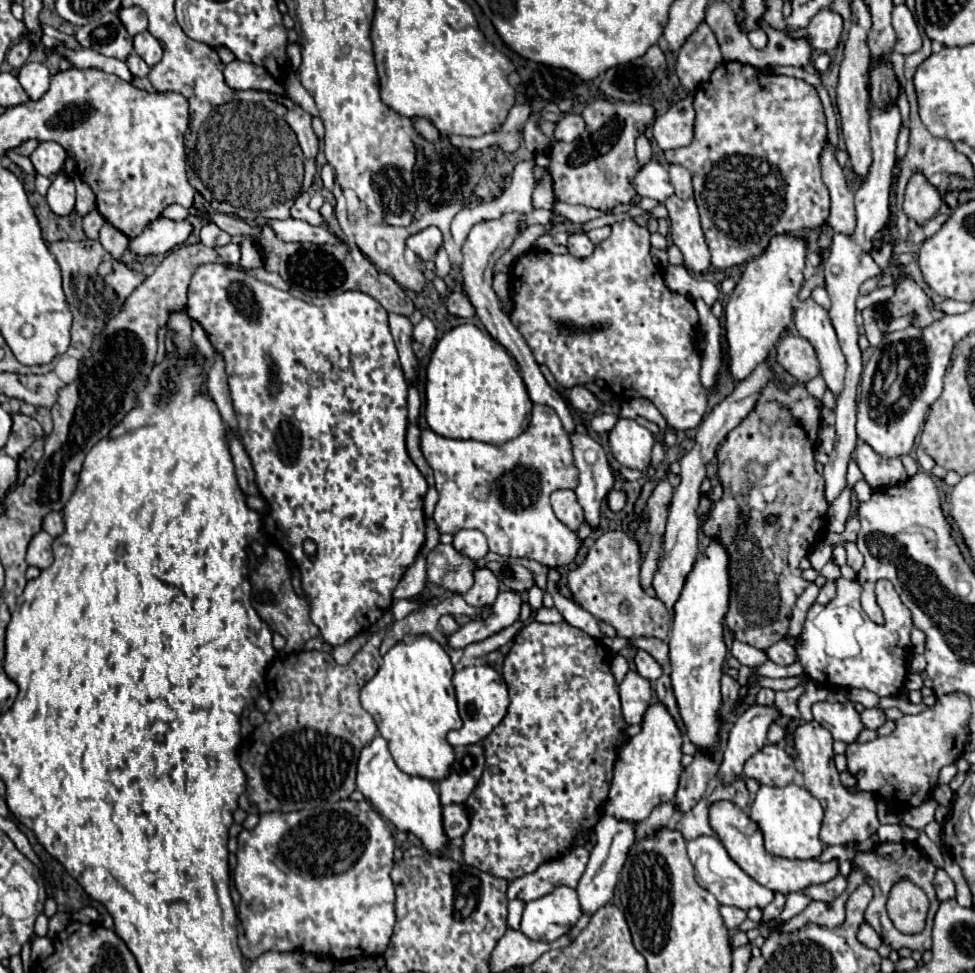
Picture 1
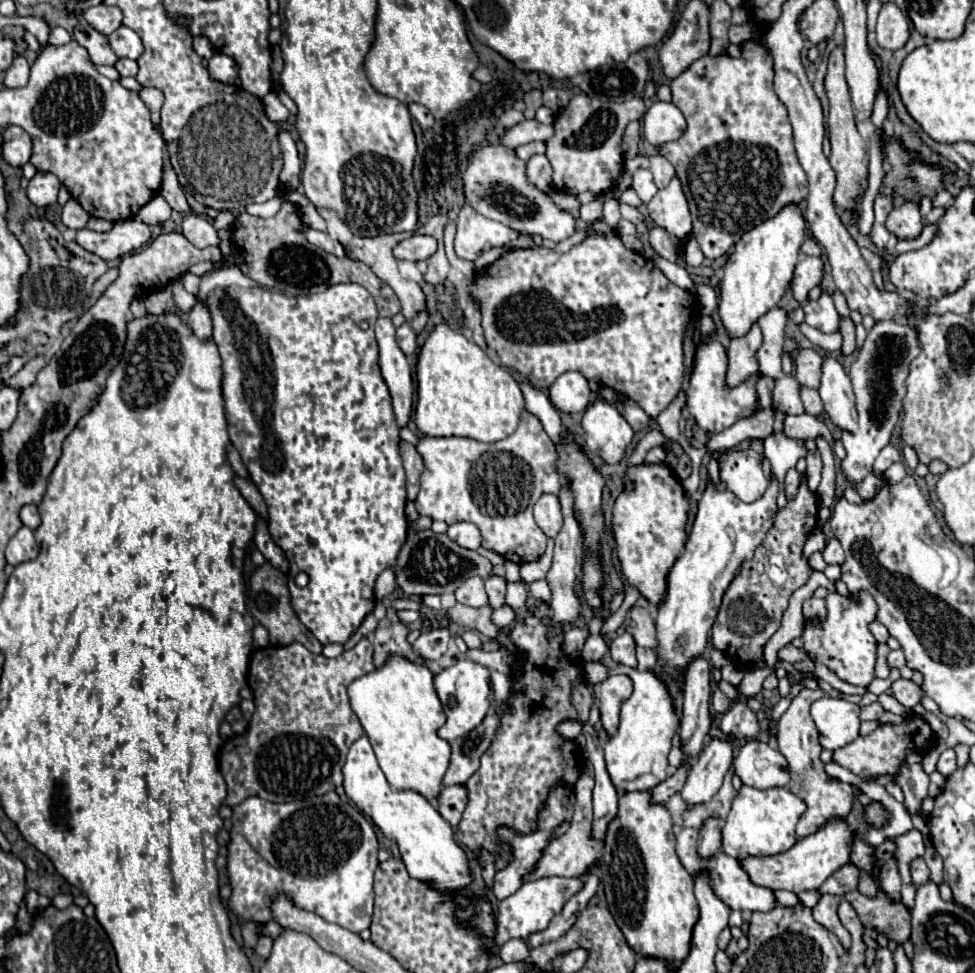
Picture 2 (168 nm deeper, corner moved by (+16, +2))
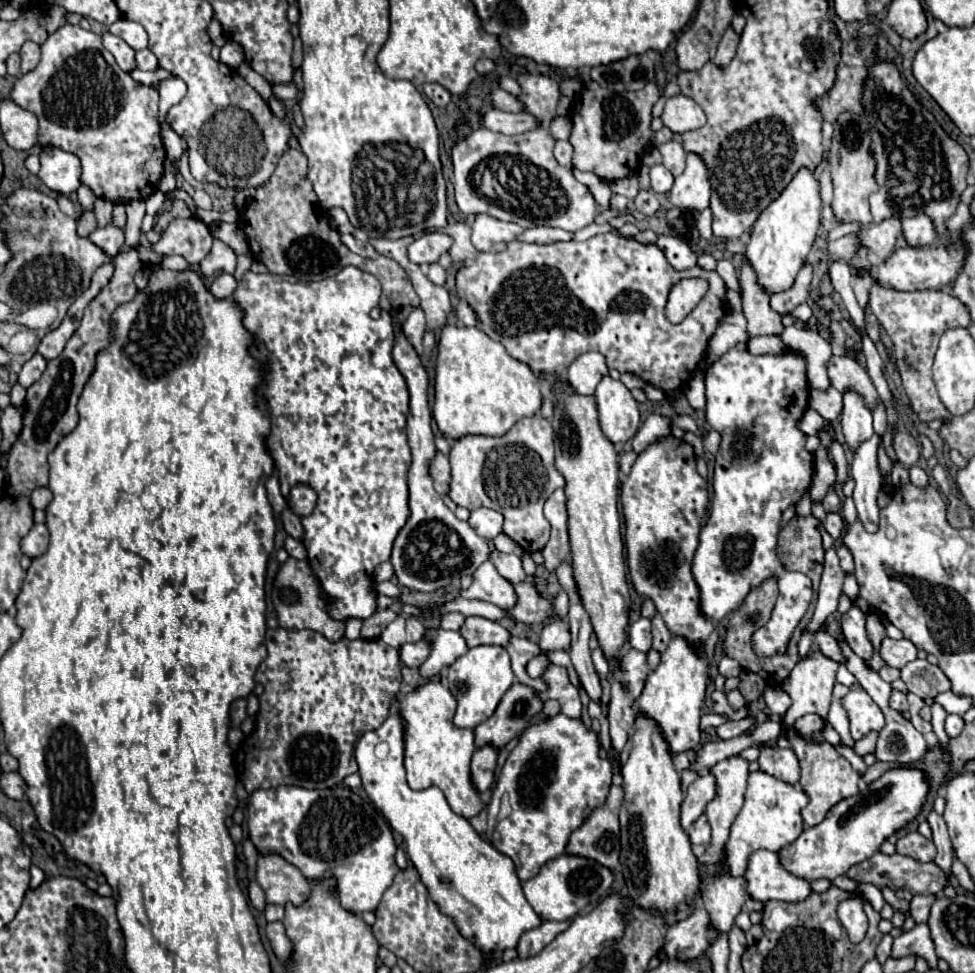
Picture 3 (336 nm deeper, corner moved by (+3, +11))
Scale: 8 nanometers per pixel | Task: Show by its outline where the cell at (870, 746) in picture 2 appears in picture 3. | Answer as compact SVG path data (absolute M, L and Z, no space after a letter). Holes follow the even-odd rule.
M869 733L869 735L865 735L863 739L859 739L857 743L855 743L855 753L857 755L867 755L867 753L873 753L875 751L875 743L877 743L877 733Z

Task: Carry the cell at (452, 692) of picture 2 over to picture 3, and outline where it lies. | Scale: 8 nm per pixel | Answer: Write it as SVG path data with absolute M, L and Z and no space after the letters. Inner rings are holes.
M477 645L477 647L471 647L465 655L461 655L449 667L447 679L449 679L449 691L457 699L457 713L455 713L453 723L457 727L475 729L479 723L483 723L485 719L489 719L493 715L493 711L497 709L505 691L513 685L515 675L511 671L509 653L505 651L505 647Z

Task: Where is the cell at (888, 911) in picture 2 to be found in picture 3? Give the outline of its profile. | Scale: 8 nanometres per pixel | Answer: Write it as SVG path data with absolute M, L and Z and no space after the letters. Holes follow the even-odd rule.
M857 897L841 901L837 907L837 915L851 943L859 943L863 939L863 901Z

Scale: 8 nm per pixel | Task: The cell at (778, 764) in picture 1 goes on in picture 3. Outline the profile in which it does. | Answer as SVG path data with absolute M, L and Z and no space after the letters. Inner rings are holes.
M765 745L759 755L759 765L761 765L761 771L785 783L791 783L791 785L799 783L799 761L791 749L777 749L777 747Z

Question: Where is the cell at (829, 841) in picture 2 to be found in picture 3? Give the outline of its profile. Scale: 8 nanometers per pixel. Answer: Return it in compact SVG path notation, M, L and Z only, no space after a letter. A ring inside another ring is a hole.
M903 765L895 767L895 769L889 769L877 781L873 781L869 785L869 789L863 797L853 795L853 797L847 797L847 799L839 801L835 807L831 807L829 813L825 815L825 819L819 825L807 827L793 843L783 847L779 851L779 859L781 859L783 867L789 873L793 873L797 877L803 877L807 881L835 879L839 875L845 875L853 863L861 863L861 861L869 859L873 853L879 851L881 843L887 837L891 837L895 831L903 829L907 823L911 823L917 817L917 813L921 811L921 807L927 799L927 793L929 793L929 779L927 779L925 771L915 769L915 767L903 767Z

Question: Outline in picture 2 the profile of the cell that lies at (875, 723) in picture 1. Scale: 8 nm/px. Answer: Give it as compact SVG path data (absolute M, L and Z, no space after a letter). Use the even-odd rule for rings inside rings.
M872 702L864 708L860 708L860 720L866 722L866 720L878 720L880 716L884 714L884 708L878 704L878 702Z

